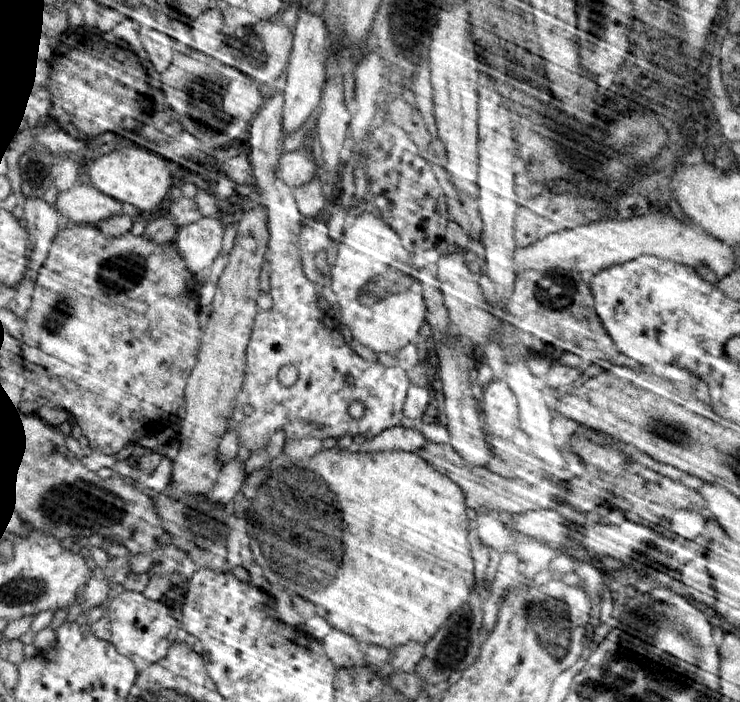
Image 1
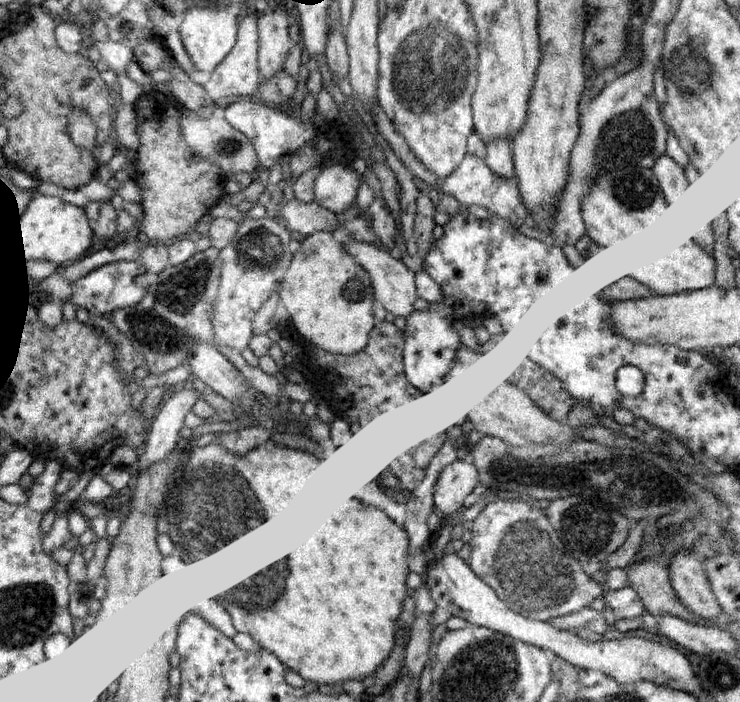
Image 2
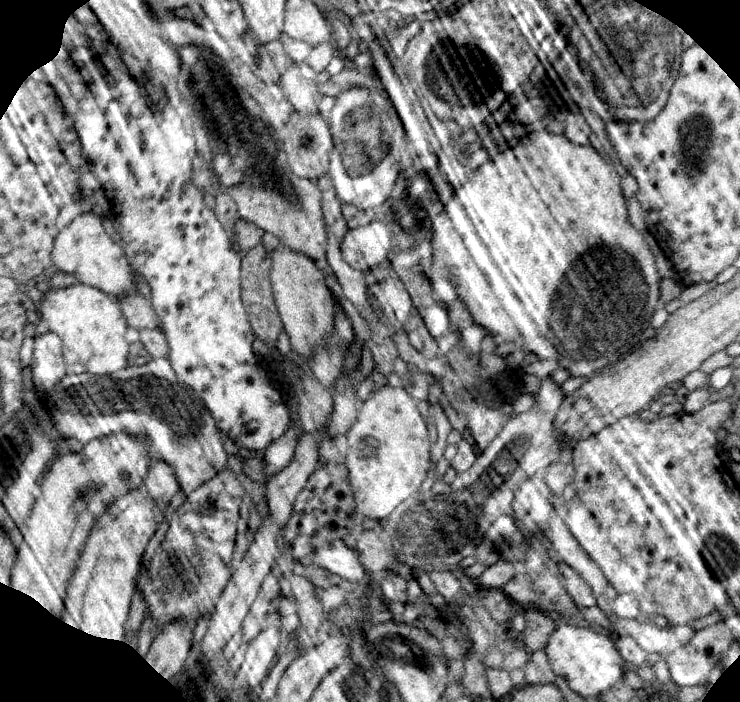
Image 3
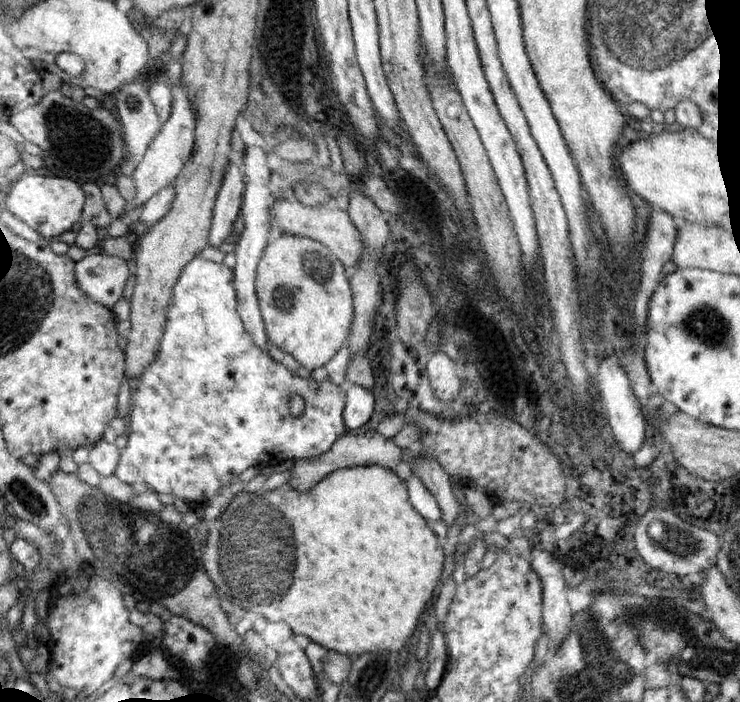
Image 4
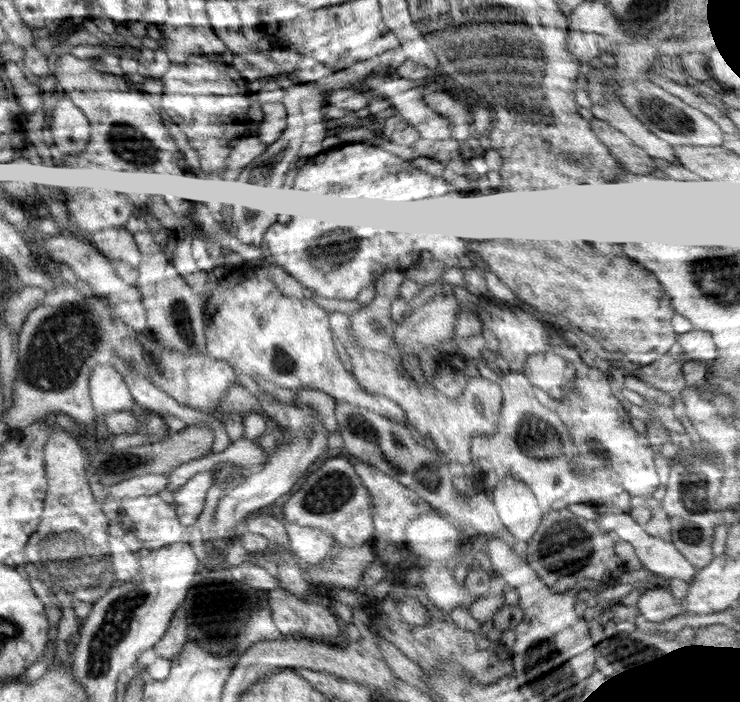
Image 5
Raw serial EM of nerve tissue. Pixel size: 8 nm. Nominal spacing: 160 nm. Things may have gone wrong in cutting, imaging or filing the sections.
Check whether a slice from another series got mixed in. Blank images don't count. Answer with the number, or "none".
5

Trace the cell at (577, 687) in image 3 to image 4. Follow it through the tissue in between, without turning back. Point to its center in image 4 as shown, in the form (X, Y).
(48, 204)

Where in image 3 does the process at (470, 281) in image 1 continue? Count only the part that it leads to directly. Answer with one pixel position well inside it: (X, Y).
(305, 306)

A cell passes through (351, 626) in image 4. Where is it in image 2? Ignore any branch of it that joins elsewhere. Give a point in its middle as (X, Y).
(311, 572)

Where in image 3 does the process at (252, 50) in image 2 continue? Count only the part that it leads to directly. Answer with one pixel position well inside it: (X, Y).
(350, 688)

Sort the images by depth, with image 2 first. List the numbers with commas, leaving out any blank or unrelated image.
2, 3, 1, 4

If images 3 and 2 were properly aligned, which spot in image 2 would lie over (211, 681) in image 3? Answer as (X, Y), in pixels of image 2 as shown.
(349, 13)

